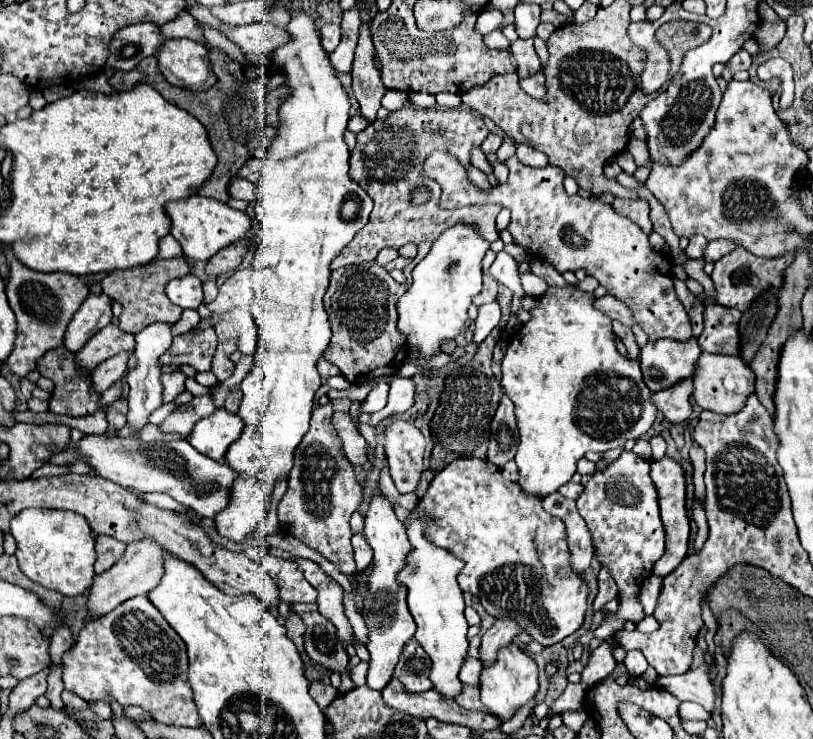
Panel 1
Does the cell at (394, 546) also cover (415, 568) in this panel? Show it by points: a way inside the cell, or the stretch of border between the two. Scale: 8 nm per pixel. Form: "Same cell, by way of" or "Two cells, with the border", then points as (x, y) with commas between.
Two cells, with the border (404, 525), (412, 550), (406, 557), (404, 568), (397, 574), (397, 580), (400, 585), (407, 589), (408, 609), (414, 618), (416, 626), (415, 639)

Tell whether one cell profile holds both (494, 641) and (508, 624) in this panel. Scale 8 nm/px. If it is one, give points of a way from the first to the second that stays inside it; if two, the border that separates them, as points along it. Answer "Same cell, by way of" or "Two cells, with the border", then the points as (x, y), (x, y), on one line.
Same cell, by way of (502, 631)

